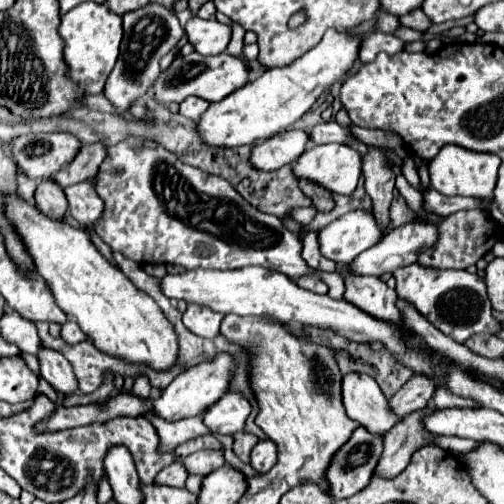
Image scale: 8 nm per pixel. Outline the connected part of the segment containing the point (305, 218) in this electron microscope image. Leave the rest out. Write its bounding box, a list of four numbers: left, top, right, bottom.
[290,206,314,226]

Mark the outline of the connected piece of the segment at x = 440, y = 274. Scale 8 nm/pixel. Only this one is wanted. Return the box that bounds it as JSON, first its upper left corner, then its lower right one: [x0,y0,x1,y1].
[394,264,502,342]

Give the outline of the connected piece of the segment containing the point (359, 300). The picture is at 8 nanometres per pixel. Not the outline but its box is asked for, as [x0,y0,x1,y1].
[342,274,402,326]

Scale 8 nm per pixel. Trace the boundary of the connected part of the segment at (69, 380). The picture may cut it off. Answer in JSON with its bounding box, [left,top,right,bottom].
[38,344,78,396]

